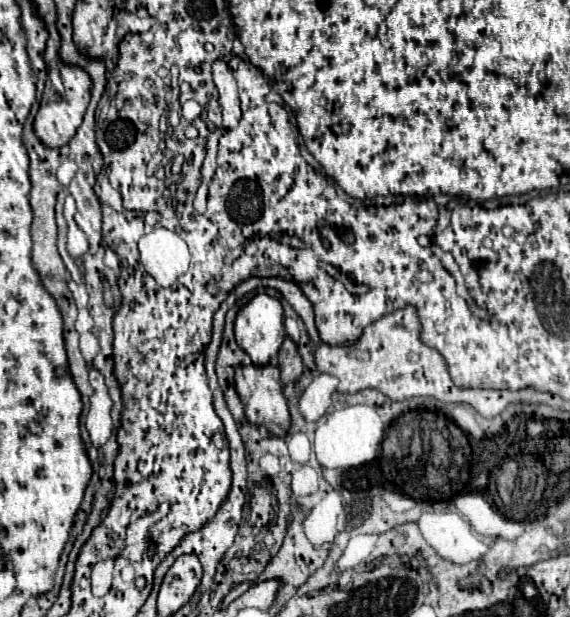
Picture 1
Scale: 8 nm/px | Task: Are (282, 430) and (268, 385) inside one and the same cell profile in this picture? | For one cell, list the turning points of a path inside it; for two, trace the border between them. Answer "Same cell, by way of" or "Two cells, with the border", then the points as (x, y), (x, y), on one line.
Same cell, by way of (276, 428), (263, 393)

